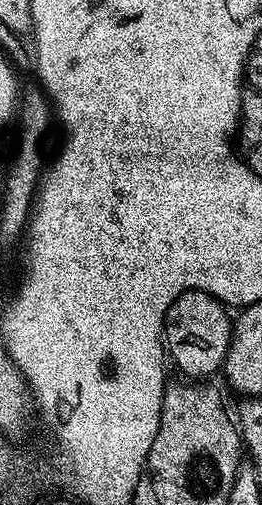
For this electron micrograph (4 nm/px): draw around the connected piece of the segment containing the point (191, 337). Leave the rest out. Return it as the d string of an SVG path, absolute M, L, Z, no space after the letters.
M193 288L189 292L183 292L182 295L172 303L164 315L164 346L167 355L176 363L176 368L180 372L185 372L188 378L212 378L215 372L219 373L224 366L224 359L228 353L228 347L232 341L233 317L228 317L229 309L221 304L219 300L213 298L210 294L199 292Z

